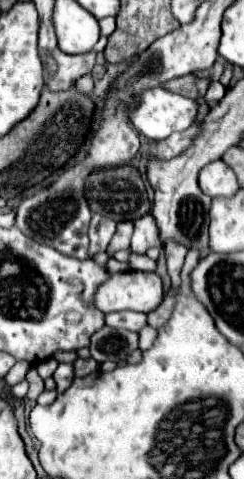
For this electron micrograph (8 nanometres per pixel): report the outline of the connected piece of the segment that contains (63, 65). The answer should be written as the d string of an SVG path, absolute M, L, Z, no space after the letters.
M57 48L53 50L53 58L57 58L57 74L53 76L53 86L49 86L51 90L69 90L77 78L91 74L95 64L95 52L71 56Z

